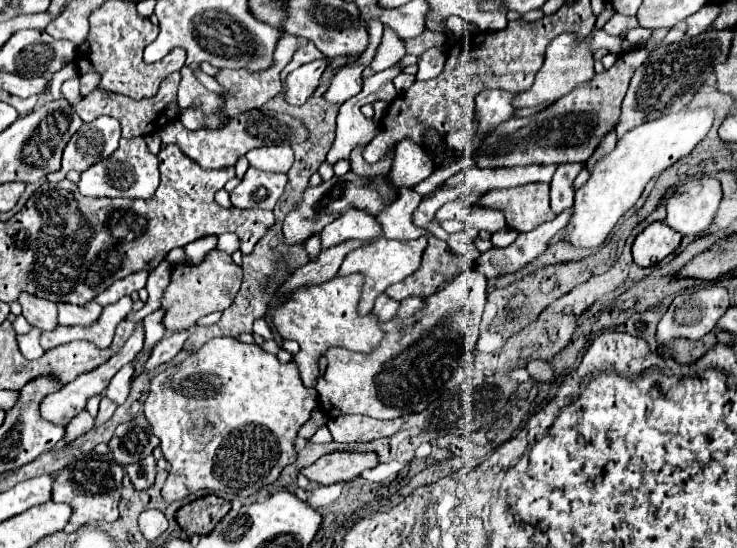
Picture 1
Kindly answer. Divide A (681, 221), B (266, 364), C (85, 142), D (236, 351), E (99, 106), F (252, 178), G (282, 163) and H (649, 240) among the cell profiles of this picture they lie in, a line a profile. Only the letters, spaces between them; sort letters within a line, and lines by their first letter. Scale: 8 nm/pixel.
A
B D
C
E
F
G
H

